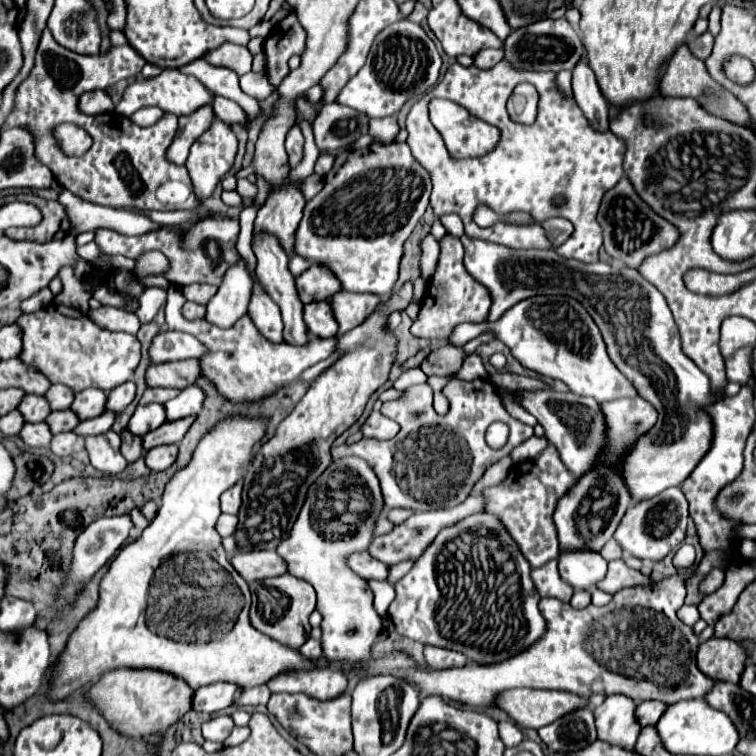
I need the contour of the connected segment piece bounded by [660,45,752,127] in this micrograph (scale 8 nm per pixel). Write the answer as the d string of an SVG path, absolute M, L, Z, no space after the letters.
M682 45L682 47L676 51L676 55L672 57L672 61L670 61L670 65L668 65L668 71L666 71L666 75L662 77L662 81L660 81L660 95L662 95L662 97L666 97L666 95L668 95L668 97L692 97L692 99L698 101L698 105L700 105L702 109L706 109L708 113L712 113L712 115L716 115L716 117L720 117L720 119L732 121L732 123L742 125L742 127L744 127L744 125L746 125L746 127L752 125L750 115L748 115L744 103L742 103L738 97L734 97L726 87L722 87L718 81L714 81L714 79L710 77L710 73L708 73L704 61L696 59L696 57L688 51L686 45Z

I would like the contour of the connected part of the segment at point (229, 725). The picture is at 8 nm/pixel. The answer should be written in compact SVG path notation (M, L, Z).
M218 715L218 717L214 717L202 725L202 735L206 741L222 743L230 735L232 729L234 729L232 717L230 715Z

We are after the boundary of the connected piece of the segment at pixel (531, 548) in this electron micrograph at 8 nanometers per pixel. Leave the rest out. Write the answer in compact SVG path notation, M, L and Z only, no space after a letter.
M548 445L536 459L516 463L508 477L494 487L486 487L482 497L486 499L484 511L498 517L510 537L516 541L520 553L526 557L530 567L542 567L550 559L558 557L558 539L552 523L552 513L558 501L576 485L576 477L564 467L554 445Z

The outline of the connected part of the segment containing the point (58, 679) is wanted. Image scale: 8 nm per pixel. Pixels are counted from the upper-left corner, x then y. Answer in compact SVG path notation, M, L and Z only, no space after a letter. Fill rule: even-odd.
M232 417L220 421L198 443L192 461L186 465L186 469L178 471L172 477L172 481L168 481L166 491L162 495L162 505L154 521L142 531L138 539L120 549L116 559L110 563L110 569L102 577L98 605L76 625L76 629L70 633L66 641L66 647L60 651L56 665L52 669L52 679L48 683L48 695L52 701L64 701L76 691L84 689L88 683L100 679L102 673L120 667L170 673L174 677L182 677L182 681L188 683L192 689L212 683L236 683L244 689L250 689L256 685L264 685L270 677L286 669L298 671L298 669L314 669L318 665L330 665L324 657L318 661L308 661L300 655L300 651L284 647L272 641L270 637L254 631L248 621L248 603L244 605L244 597L236 595L236 591L240 589L236 589L236 583L230 577L230 573L222 565L218 565L218 559L226 557L226 551L222 547L222 537L216 531L216 521L220 517L220 495L242 477L242 469L250 463L254 445L262 439L264 431L266 431L266 421L262 419ZM172 551L188 551L188 553L172 555ZM160 621L164 623L162 629L156 627L160 625Z

